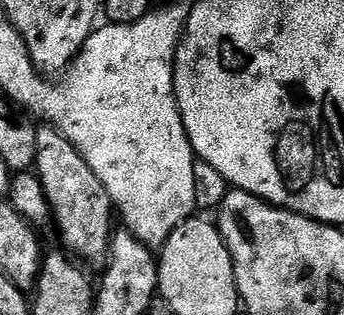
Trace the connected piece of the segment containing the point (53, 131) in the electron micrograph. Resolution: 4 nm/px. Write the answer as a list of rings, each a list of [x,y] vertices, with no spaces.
[[[38,127],[35,174],[41,179],[51,209],[52,223],[57,223],[57,228],[61,231],[61,240],[66,244],[64,247],[82,261],[104,261],[109,255],[109,241],[113,239],[115,231],[113,199],[107,194],[103,182],[99,182],[95,170],[87,166],[79,150],[75,150],[75,146],[71,146],[71,142],[63,138],[58,128]]]

